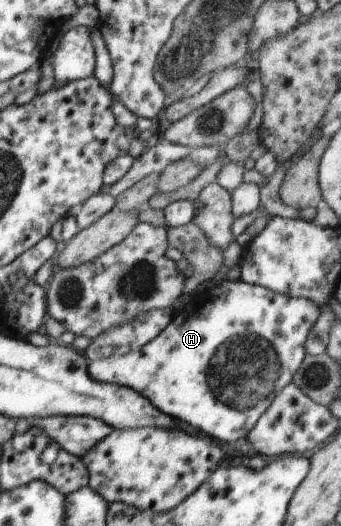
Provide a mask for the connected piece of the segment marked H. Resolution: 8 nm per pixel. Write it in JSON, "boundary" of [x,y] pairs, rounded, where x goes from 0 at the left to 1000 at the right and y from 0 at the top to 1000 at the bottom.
{"boundary":[[[657,532],[651,538],[630,540],[592,557],[566,559],[543,582],[513,589],[513,599],[496,618],[490,618],[490,624],[478,625],[463,641],[455,641],[437,654],[419,658],[416,663],[384,667],[367,677],[323,677],[296,684],[261,686],[258,709],[282,724],[378,736],[402,743],[416,755],[425,755],[457,778],[484,785],[496,795],[531,797],[531,800],[543,800],[560,812],[584,816],[595,825],[630,837],[677,844],[707,833],[718,833],[730,825],[730,819],[745,816],[765,789],[789,776],[789,768],[801,764],[809,747],[824,745],[845,730],[856,728],[859,717],[900,675],[897,646],[941,599],[944,586],[924,572],[889,567],[886,563],[859,567],[833,559],[795,555],[789,549],[774,549],[751,540],[724,540],[710,532]]]}

